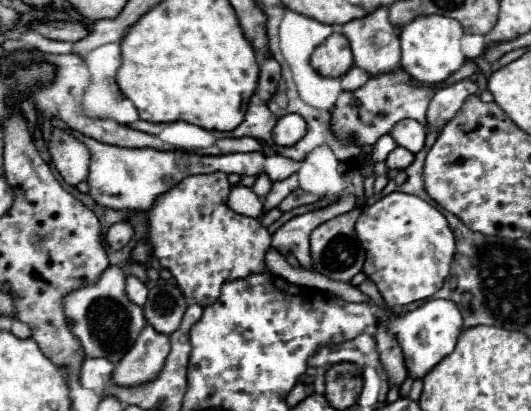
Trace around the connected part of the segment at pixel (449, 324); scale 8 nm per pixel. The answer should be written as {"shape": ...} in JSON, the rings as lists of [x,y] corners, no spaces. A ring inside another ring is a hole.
{"shape":[[[429,300],[413,312],[399,314],[391,318],[389,330],[397,336],[401,350],[405,354],[405,366],[413,378],[423,378],[435,364],[439,364],[449,352],[453,352],[457,338],[463,330],[463,316],[455,302],[451,300]]]}

